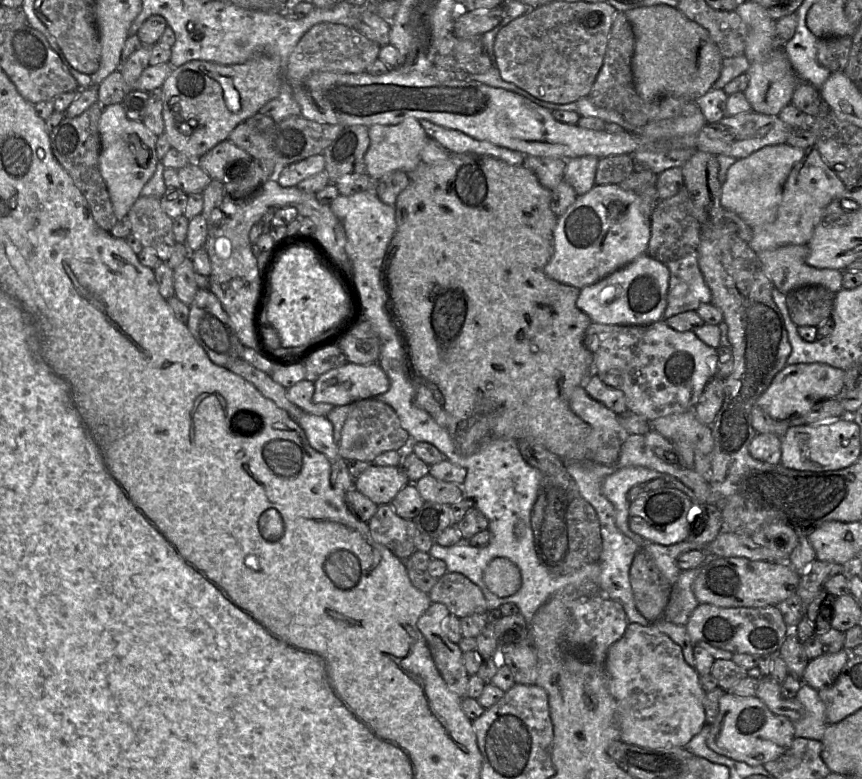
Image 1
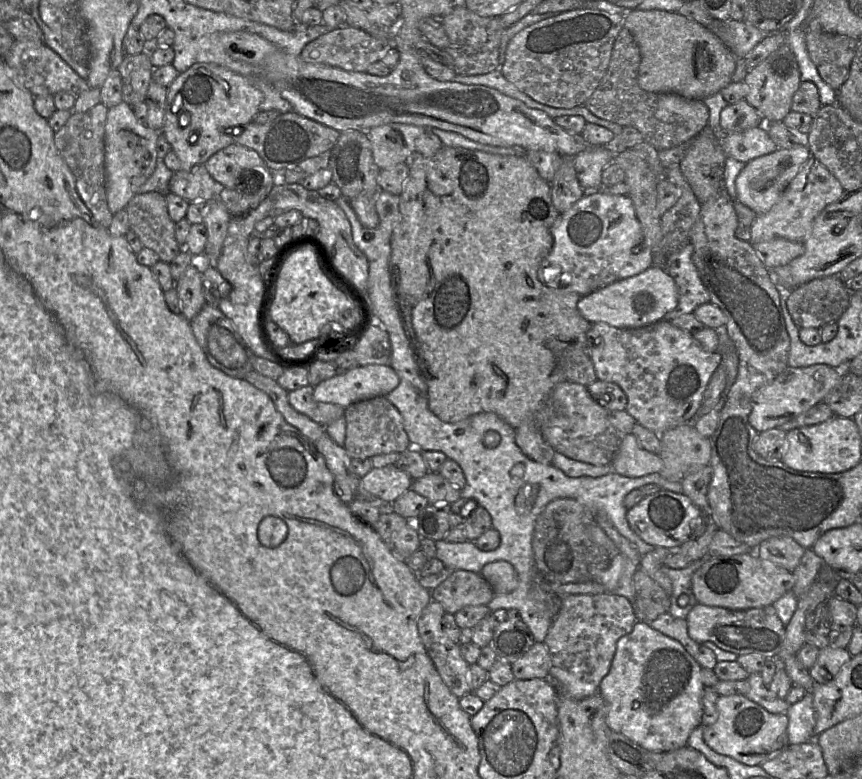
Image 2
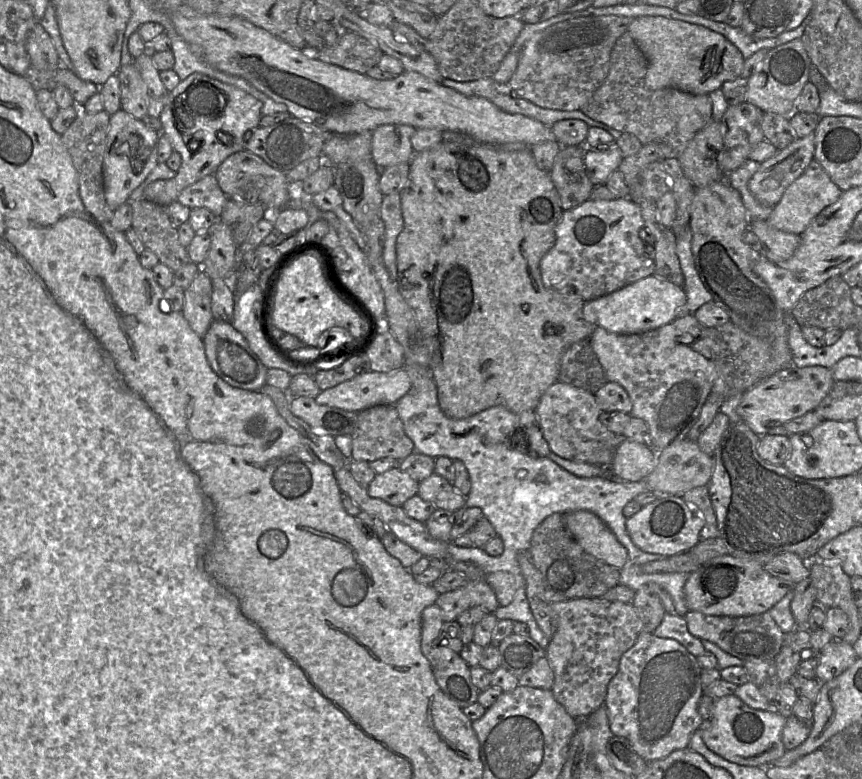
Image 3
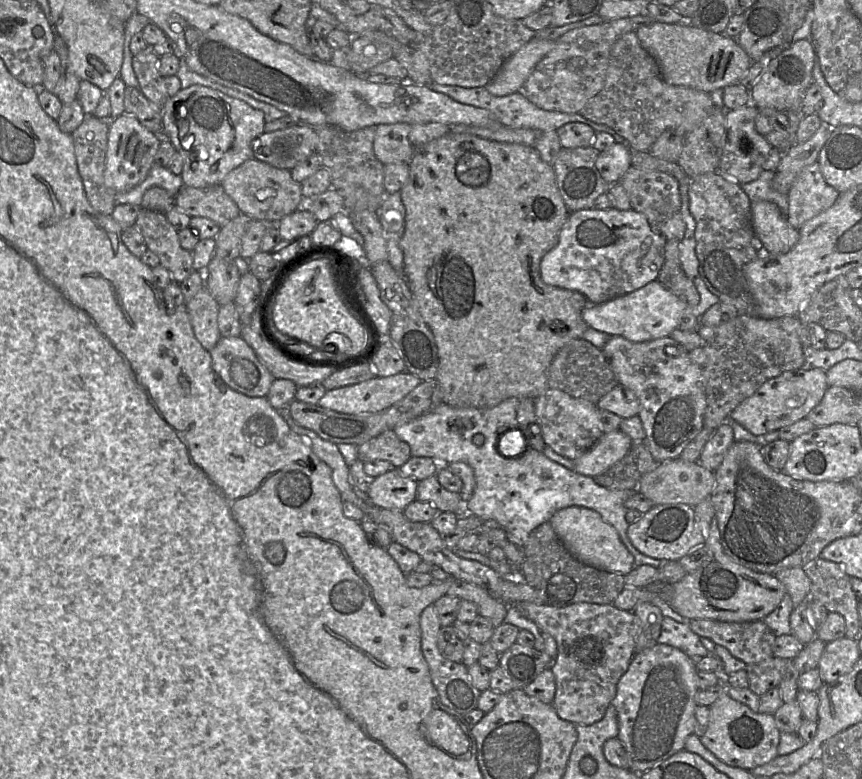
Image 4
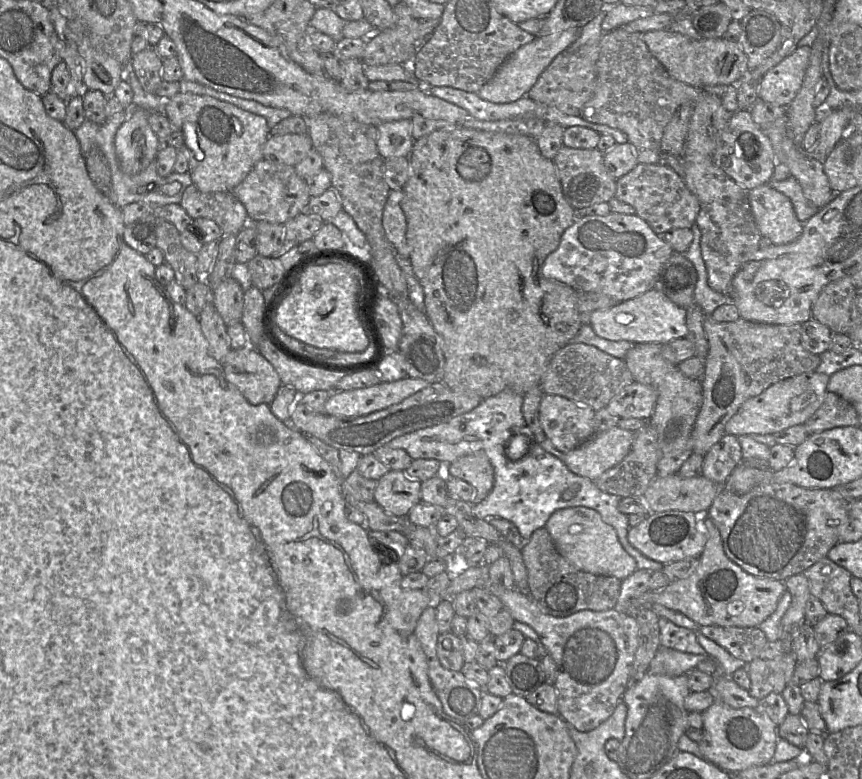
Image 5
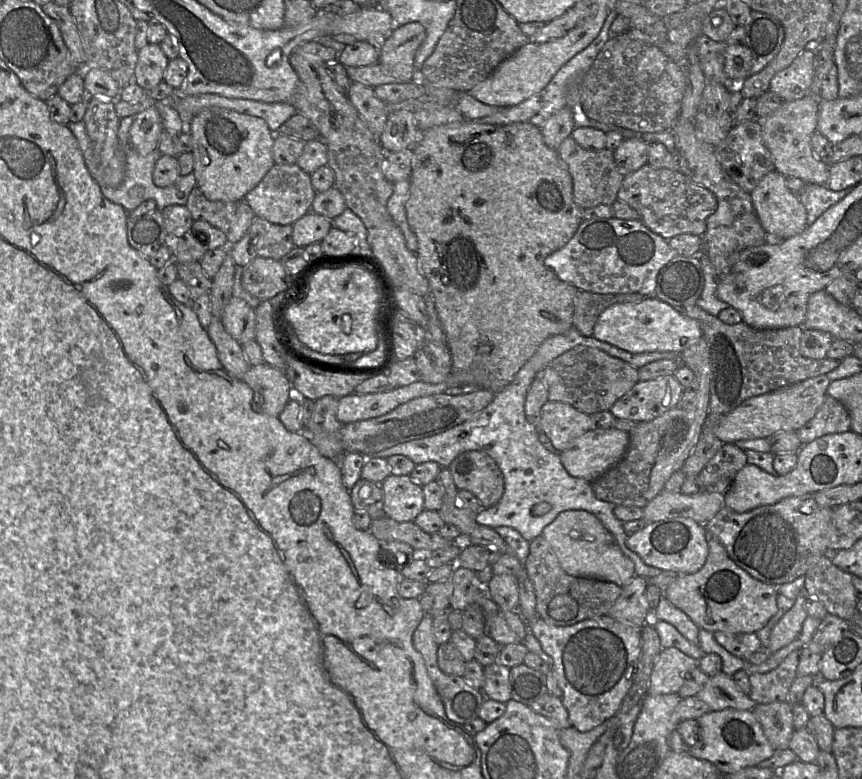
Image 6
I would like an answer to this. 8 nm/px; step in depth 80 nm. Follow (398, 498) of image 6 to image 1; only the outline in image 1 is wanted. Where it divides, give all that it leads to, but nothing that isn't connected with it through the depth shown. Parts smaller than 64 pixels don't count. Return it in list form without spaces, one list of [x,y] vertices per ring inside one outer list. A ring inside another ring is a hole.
[[[371,464],[354,481],[354,487],[377,505],[391,503],[410,481],[398,466]]]

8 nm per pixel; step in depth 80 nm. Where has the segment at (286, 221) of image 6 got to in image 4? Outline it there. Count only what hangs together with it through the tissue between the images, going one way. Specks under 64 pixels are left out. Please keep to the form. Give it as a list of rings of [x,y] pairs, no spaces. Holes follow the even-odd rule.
[[[255,158],[247,160],[229,172],[221,182],[226,194],[240,212],[253,221],[277,224],[281,219],[300,209],[305,203],[301,184],[295,182],[290,170],[279,169]]]

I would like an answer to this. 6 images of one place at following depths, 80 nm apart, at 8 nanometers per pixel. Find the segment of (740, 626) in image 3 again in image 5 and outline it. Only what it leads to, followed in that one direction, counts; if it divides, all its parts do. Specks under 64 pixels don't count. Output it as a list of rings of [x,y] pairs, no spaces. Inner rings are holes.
[[[709,625],[699,626],[698,631],[747,664],[759,657],[768,642],[760,627]]]

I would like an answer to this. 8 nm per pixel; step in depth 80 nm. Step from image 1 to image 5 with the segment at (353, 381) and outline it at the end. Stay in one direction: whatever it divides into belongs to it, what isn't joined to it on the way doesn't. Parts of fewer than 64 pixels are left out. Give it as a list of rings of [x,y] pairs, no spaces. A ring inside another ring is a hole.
[[[408,376],[367,388],[334,391],[325,403],[326,414],[341,418],[365,416],[400,403],[429,385],[423,379]]]

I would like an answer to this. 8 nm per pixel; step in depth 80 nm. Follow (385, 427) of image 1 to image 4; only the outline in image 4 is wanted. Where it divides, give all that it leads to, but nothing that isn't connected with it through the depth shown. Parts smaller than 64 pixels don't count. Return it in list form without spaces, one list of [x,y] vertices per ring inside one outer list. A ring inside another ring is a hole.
[[[394,430],[385,431],[358,446],[358,454],[359,460],[363,462],[386,460],[394,468],[400,468],[412,457],[410,446],[401,440]]]

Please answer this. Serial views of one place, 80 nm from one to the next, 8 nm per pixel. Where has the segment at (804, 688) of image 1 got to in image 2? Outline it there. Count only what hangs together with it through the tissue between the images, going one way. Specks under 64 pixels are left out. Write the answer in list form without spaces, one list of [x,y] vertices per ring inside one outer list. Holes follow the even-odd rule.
[[[811,692],[790,705],[785,713],[788,718],[787,737],[789,744],[800,744],[814,740],[815,710]]]

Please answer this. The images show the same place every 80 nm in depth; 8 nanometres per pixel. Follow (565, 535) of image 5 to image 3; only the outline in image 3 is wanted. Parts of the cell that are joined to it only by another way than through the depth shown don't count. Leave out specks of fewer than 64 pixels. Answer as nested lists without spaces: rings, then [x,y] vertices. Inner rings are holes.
[[[585,510],[568,512],[565,524],[586,552],[619,569],[627,563],[627,549],[597,515]]]

